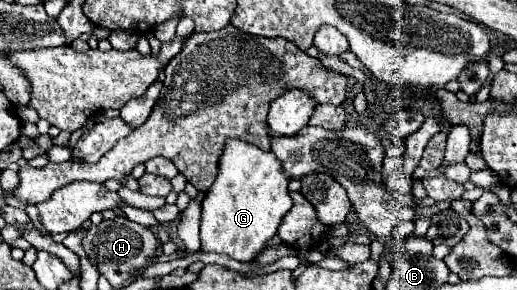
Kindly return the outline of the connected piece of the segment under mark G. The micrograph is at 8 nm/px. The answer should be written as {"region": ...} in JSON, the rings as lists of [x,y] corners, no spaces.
{"region":[[[229,140],[229,144],[225,144],[219,156],[219,174],[203,200],[201,248],[205,252],[227,254],[241,262],[253,260],[253,256],[259,250],[263,250],[265,242],[277,234],[283,216],[291,210],[291,196],[287,184],[289,184],[289,176],[283,172],[283,166],[273,156],[273,152],[265,152],[255,144],[245,144],[243,140]]]}

